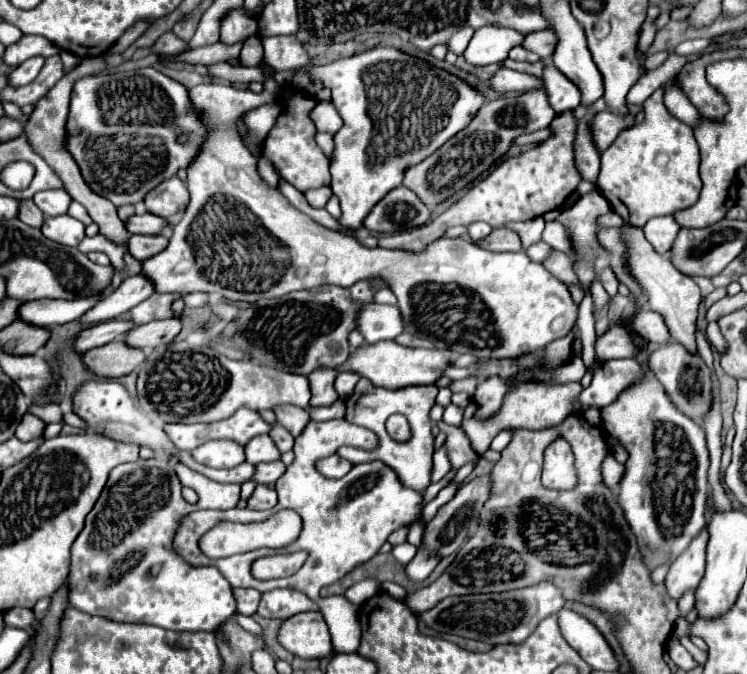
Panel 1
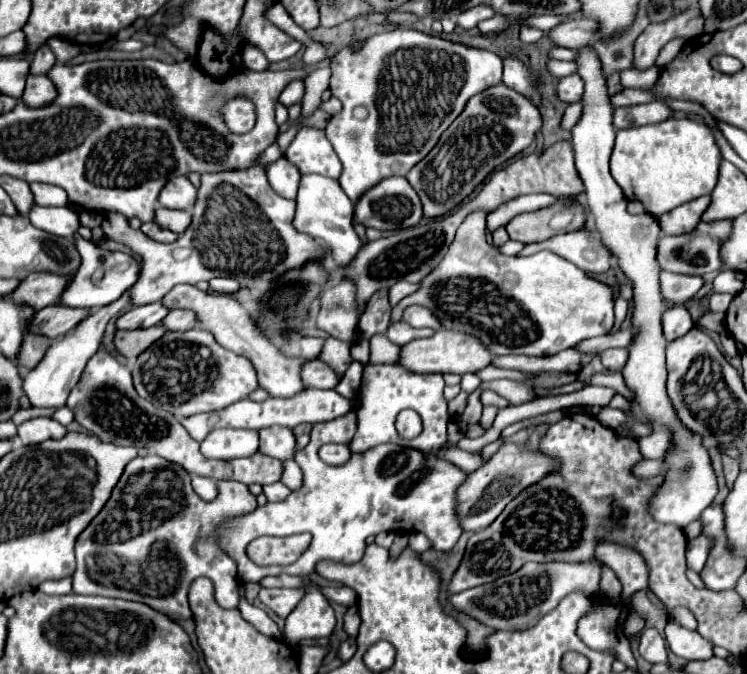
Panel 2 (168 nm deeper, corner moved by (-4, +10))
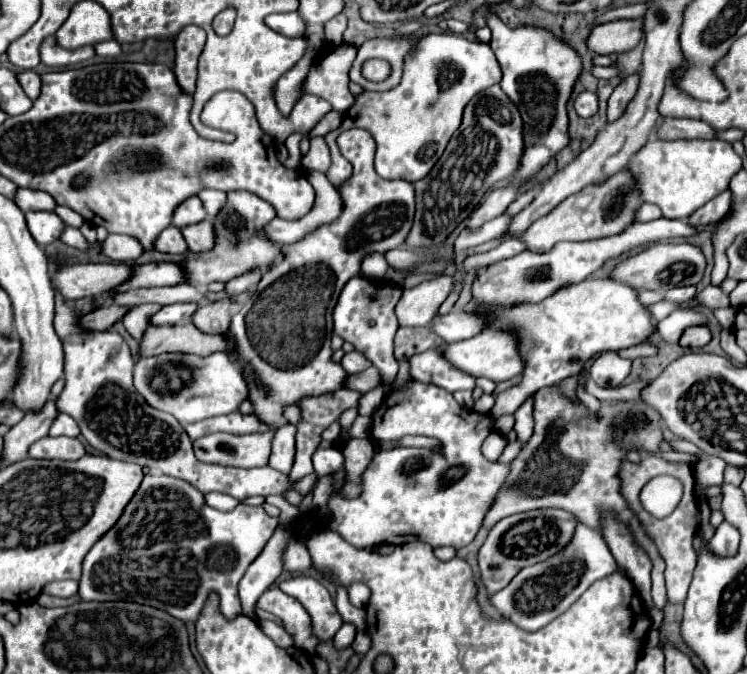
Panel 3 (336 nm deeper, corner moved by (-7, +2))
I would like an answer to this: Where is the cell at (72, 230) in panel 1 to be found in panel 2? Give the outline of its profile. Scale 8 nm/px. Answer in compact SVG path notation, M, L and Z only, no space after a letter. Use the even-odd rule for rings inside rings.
M34 205L30 211L30 221L38 229L60 237L74 237L80 229L80 215L70 207L40 207Z

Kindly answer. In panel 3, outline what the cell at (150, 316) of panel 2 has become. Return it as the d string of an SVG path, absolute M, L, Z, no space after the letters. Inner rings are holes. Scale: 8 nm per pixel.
M175 303L175 305L167 305L157 315L151 317L151 323L153 325L187 323L187 321L191 321L195 309L199 309L199 305L195 305L195 303Z

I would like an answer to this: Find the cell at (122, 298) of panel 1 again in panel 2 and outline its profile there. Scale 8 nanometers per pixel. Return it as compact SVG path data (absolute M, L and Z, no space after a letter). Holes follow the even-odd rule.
M130 291L124 293L124 297L120 297L112 305L92 309L88 313L88 317L84 317L84 321L80 321L80 325L76 329L72 329L72 333L66 333L64 337L52 341L44 361L40 361L40 365L36 365L36 369L30 369L28 375L24 377L24 391L26 391L32 407L64 407L66 405L66 399L68 399L72 387L78 383L84 365L100 347L100 339L102 339L106 323L128 305L130 305Z

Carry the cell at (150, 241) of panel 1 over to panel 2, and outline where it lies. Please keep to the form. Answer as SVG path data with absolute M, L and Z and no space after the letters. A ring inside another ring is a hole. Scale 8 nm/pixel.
M144 223L144 225L140 227L140 231L142 231L144 235L148 235L150 239L160 241L160 243L172 243L172 241L176 241L176 239L178 239L178 233L166 231L166 229L158 227L156 223Z

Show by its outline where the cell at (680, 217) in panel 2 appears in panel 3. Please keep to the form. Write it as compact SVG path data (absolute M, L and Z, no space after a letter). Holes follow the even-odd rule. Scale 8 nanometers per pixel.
M727 189L727 191L719 193L715 199L711 199L707 205L703 205L699 211L695 211L689 217L689 223L695 225L695 227L699 227L699 225L711 225L711 223L719 221L729 209L731 209L731 191Z

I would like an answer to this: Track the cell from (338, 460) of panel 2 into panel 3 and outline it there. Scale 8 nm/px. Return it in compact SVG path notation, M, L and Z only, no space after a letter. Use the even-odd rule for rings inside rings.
M329 447L329 449L317 449L313 453L313 467L315 467L315 473L319 477L323 475L329 475L329 473L335 473L339 469L343 469L343 453L335 447Z

